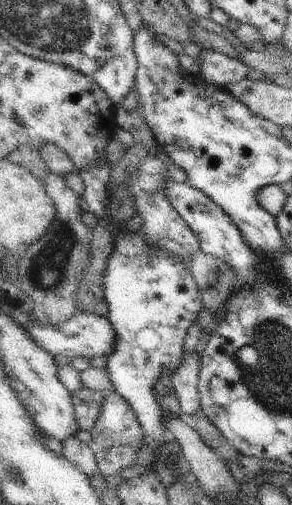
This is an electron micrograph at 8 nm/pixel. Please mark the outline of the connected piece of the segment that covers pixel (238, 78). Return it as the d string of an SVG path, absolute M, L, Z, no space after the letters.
M204 49L197 61L202 78L211 84L224 87L229 83L238 83L247 79L249 72L254 69L231 55L213 49Z

